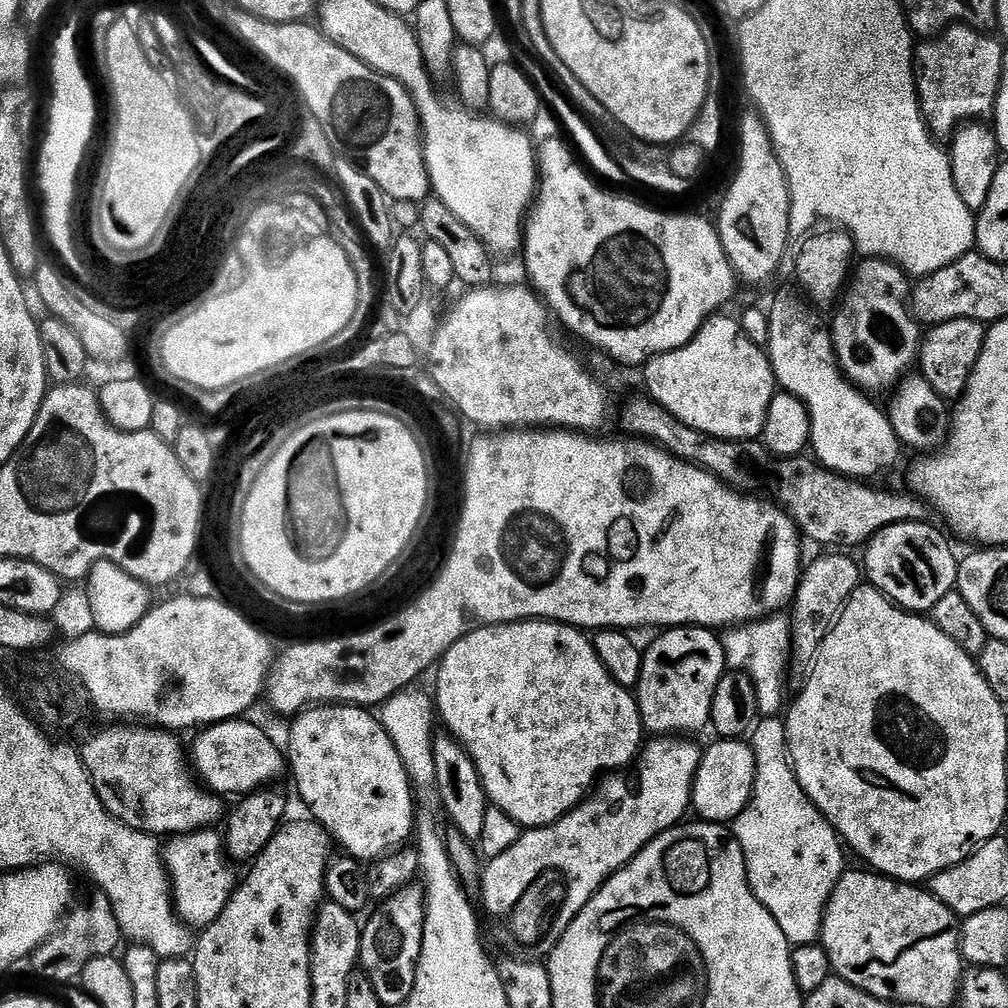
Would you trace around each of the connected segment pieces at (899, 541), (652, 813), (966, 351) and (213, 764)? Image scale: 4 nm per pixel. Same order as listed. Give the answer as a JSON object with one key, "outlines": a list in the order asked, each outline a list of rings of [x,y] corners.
{"outlines":[[[[928,522],[895,524],[876,533],[863,549],[865,552],[862,568],[866,573],[867,583],[883,592],[893,604],[913,614],[931,613],[934,605],[942,598],[946,598],[946,594],[956,588],[958,556],[952,553],[947,538],[930,525],[931,523]]],[[[675,735],[649,739],[649,744],[647,741],[647,743],[641,747],[631,766],[611,773],[591,795],[581,800],[580,803],[577,804],[571,812],[566,813],[561,820],[556,820],[553,824],[546,824],[542,828],[527,829],[527,831],[520,835],[518,842],[514,842],[514,846],[510,846],[510,850],[506,850],[506,854],[502,854],[498,858],[487,861],[486,867],[482,872],[482,885],[484,884],[484,912],[492,919],[493,934],[504,943],[505,950],[512,955],[512,958],[519,958],[524,962],[540,962],[551,956],[552,951],[556,949],[556,943],[564,937],[564,931],[570,926],[570,922],[574,922],[576,915],[584,909],[593,894],[602,887],[605,880],[607,880],[613,872],[620,871],[624,865],[631,862],[652,839],[656,836],[661,836],[666,830],[677,827],[677,825],[685,819],[683,816],[686,815],[687,812],[690,812],[692,808],[692,783],[696,777],[696,771],[700,765],[702,755],[701,745],[696,745],[692,740],[695,739],[677,738]]],[[[958,318],[950,322],[931,325],[923,333],[920,341],[918,357],[919,375],[934,386],[934,390],[945,402],[955,402],[966,390],[970,382],[970,374],[978,362],[978,354],[982,354],[985,325],[978,320]]],[[[224,720],[220,724],[205,727],[199,733],[201,736],[193,742],[192,752],[190,748],[190,764],[194,772],[196,767],[195,775],[200,775],[199,779],[217,794],[238,792],[240,796],[247,795],[257,791],[263,785],[261,782],[276,779],[283,764],[285,767],[285,755],[278,751],[266,734],[256,726],[255,721],[247,720]]]]}

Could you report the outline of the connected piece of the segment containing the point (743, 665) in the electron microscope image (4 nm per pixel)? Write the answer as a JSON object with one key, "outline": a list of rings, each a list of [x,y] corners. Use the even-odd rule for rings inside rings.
{"outline":[[[772,614],[772,615],[769,615],[767,618],[761,618],[755,622],[749,622],[743,626],[733,627],[731,631],[729,631],[727,635],[723,637],[723,641],[724,641],[724,658],[725,658],[727,667],[729,669],[732,669],[738,672],[743,672],[744,675],[749,676],[749,678],[752,679],[752,685],[756,687],[756,707],[758,709],[759,715],[764,718],[775,717],[777,713],[779,713],[776,711],[778,711],[780,707],[782,707],[781,709],[785,707],[784,680],[786,684],[786,677],[789,675],[789,672],[790,672],[790,649],[792,647],[792,629],[790,627],[789,617],[784,614]]]}

